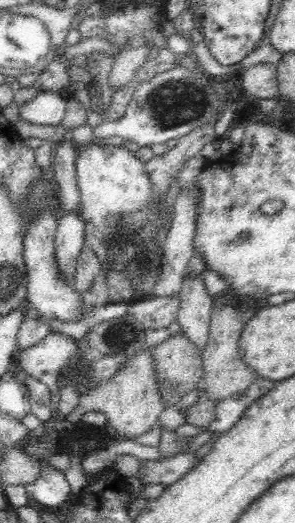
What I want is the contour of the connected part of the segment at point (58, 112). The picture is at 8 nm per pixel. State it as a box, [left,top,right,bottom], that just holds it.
[19,91,67,125]

